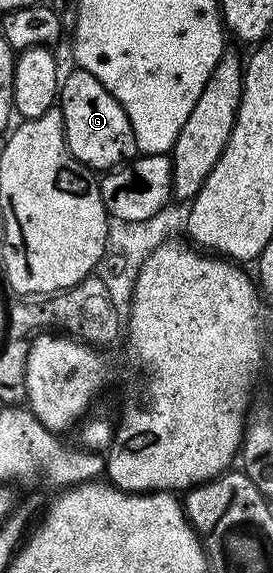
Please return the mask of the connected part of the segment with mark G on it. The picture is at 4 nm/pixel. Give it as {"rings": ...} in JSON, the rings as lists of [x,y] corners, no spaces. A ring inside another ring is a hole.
{"rings":[[[76,67],[74,71],[62,77],[57,97],[71,157],[92,170],[110,170],[134,160],[139,147],[121,102],[117,102],[117,98],[113,98],[113,94],[84,68]]]}

